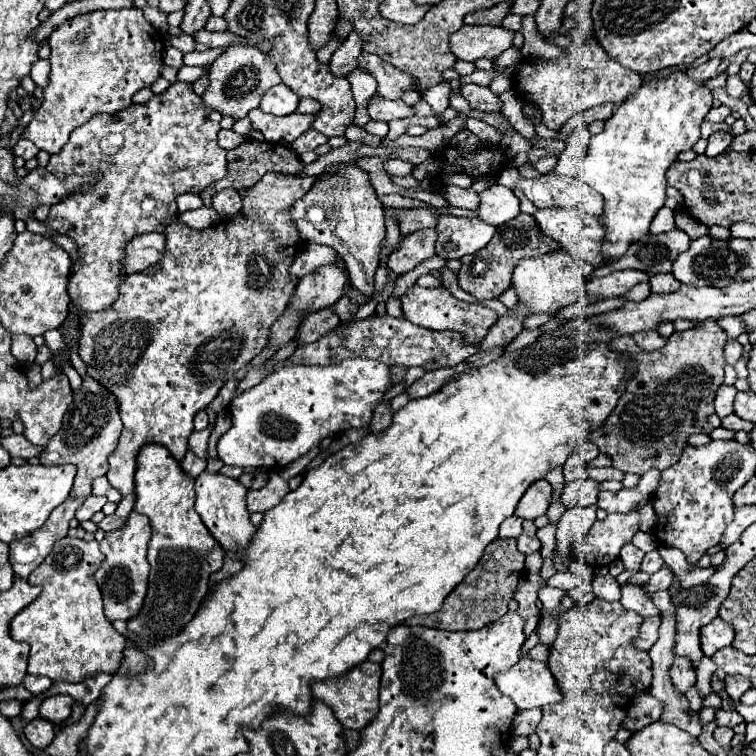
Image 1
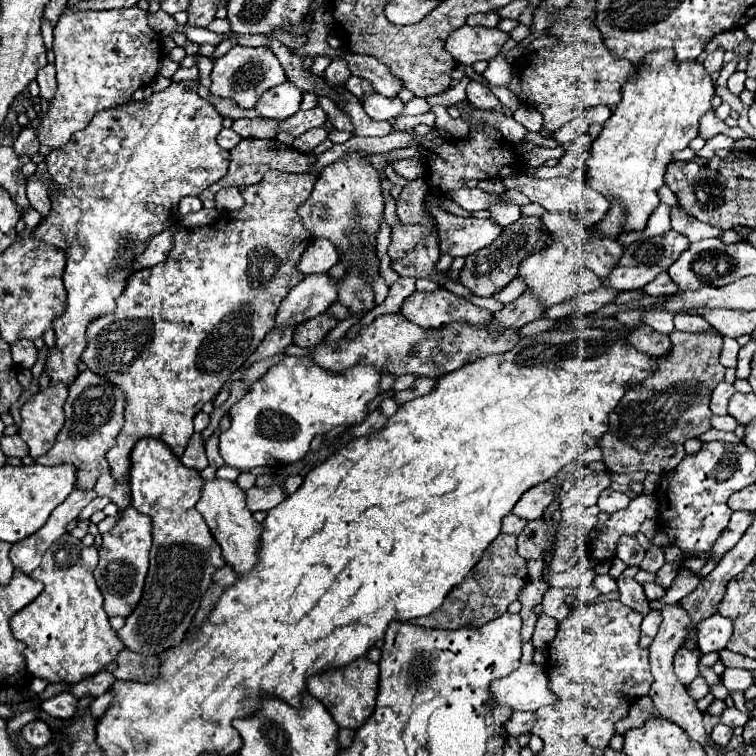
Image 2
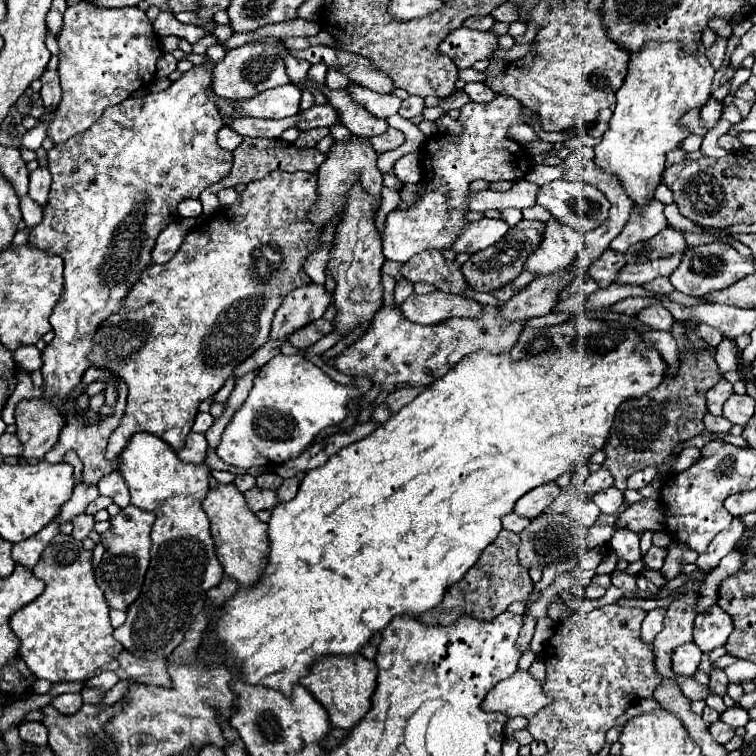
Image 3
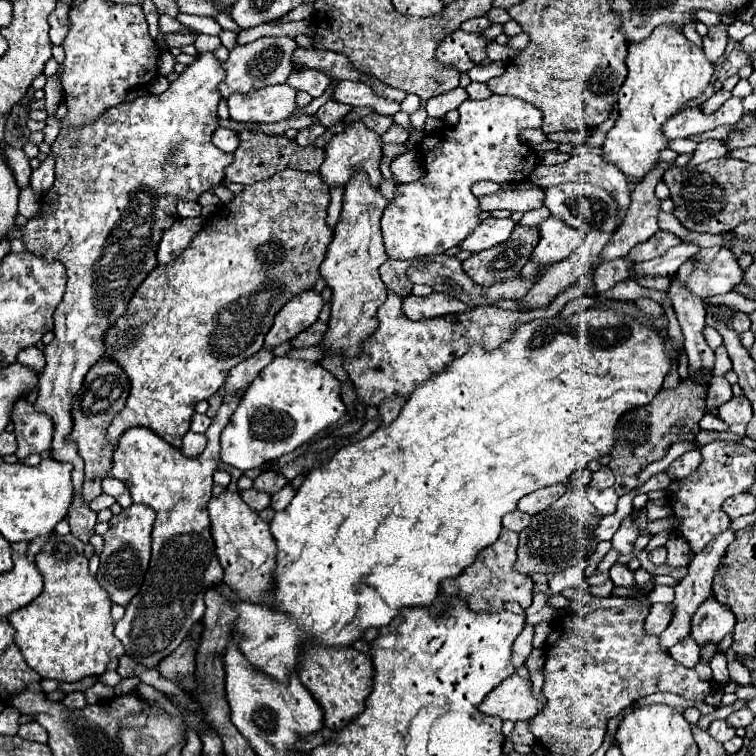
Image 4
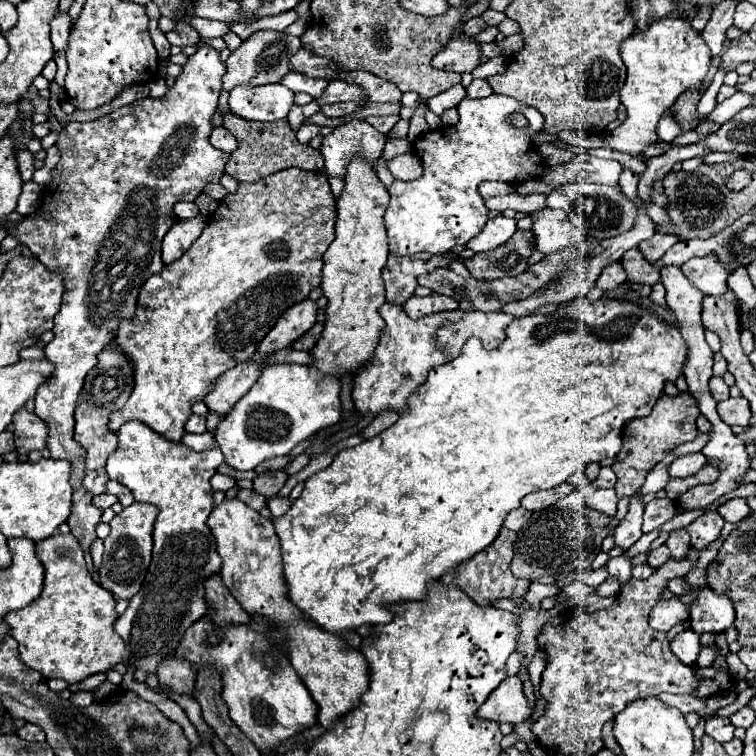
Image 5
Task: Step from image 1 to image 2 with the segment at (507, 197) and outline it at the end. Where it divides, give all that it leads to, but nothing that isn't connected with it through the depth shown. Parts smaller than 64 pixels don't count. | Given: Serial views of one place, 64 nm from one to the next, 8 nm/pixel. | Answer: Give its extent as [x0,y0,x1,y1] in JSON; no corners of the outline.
[490,200,520,226]

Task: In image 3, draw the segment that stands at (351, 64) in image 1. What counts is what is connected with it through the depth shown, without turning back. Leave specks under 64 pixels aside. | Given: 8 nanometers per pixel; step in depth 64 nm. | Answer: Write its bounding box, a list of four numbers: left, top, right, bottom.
[326,70,350,90]

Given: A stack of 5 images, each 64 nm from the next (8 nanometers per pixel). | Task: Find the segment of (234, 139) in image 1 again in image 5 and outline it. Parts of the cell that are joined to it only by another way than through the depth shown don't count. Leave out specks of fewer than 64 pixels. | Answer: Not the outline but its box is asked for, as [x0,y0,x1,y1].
[210,128,238,152]

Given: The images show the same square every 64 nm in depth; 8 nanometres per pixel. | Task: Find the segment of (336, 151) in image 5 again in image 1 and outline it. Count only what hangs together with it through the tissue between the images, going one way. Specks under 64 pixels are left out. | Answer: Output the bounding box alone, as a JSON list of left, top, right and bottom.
[290,164,384,298]

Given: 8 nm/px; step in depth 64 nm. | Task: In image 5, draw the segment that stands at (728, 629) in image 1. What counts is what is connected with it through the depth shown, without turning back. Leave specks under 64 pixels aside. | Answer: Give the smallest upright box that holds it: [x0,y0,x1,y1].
[690,588,734,634]

